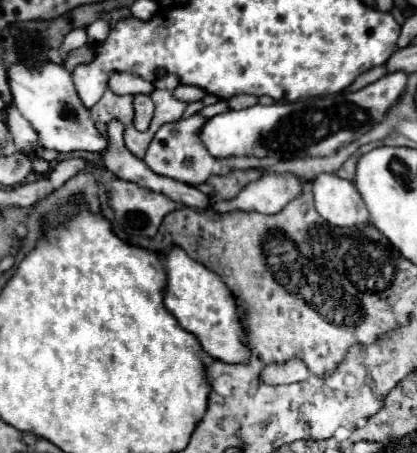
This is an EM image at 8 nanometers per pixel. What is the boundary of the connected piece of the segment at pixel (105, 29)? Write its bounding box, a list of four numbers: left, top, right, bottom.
[87,20,109,44]

